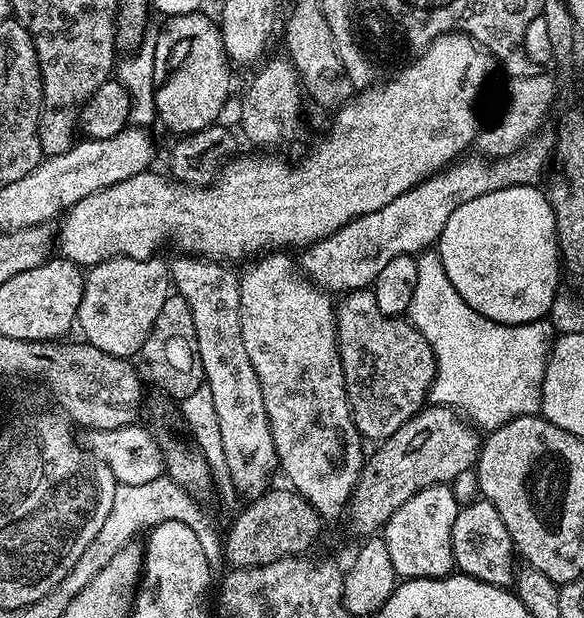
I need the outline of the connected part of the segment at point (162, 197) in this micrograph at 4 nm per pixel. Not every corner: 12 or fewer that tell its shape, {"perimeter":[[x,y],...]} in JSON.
{"perimeter":[[436,38],[292,170],[154,172],[68,210],[82,268],[330,238],[476,143],[493,55]]}

